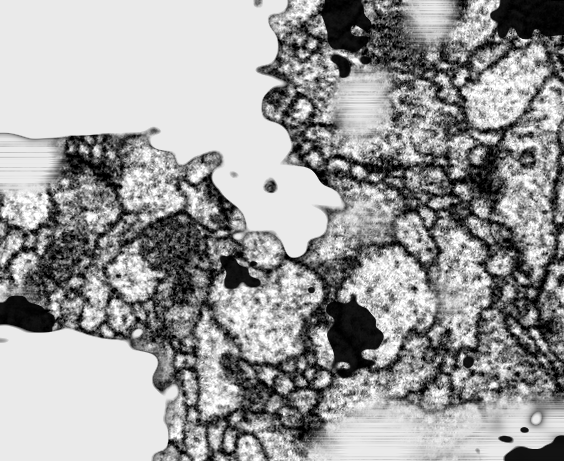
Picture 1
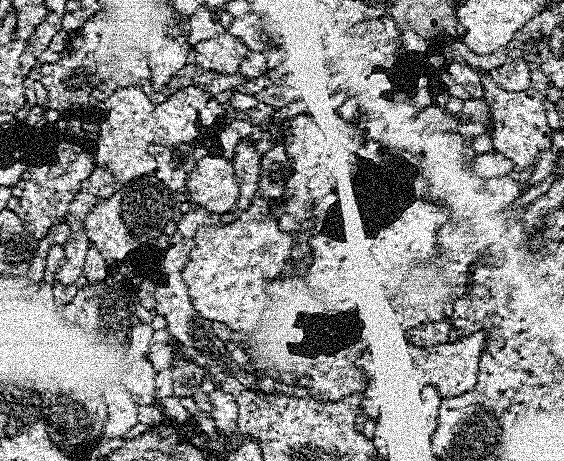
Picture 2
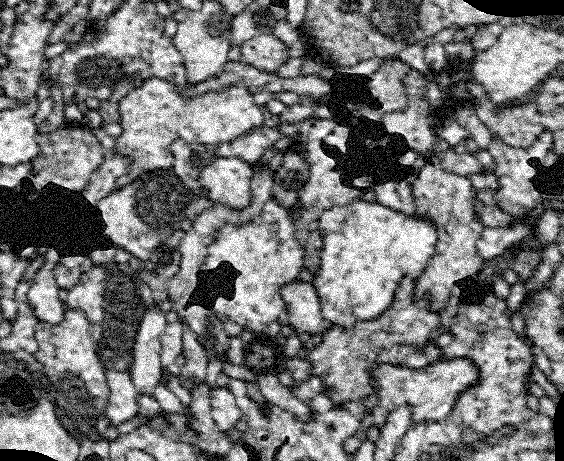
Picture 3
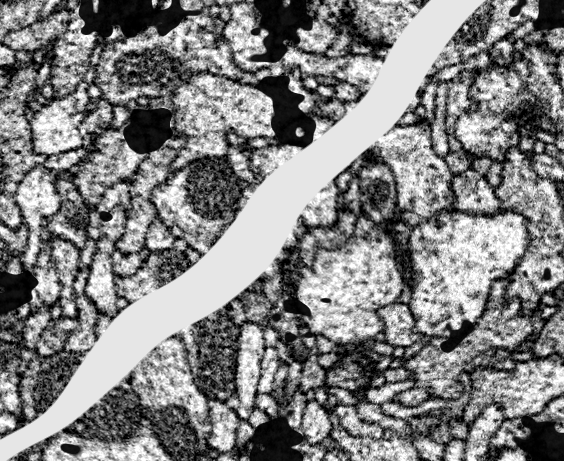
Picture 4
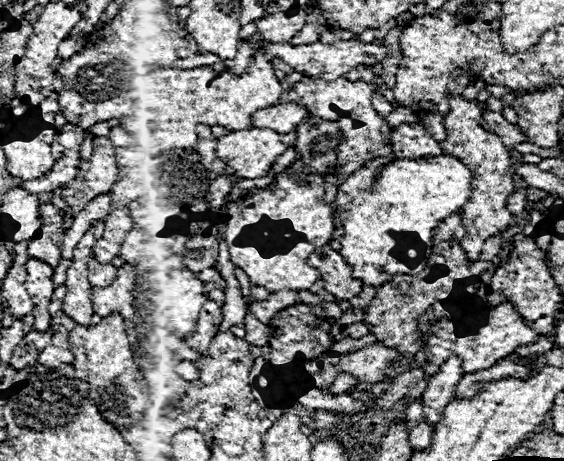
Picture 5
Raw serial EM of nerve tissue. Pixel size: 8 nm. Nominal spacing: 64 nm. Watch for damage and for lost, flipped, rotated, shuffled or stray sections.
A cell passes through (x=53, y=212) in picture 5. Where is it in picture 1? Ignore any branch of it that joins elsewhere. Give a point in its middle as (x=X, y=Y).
(x=32, y=284)

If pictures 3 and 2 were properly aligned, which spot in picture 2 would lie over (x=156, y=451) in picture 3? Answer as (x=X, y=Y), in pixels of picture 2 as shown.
(x=160, y=455)

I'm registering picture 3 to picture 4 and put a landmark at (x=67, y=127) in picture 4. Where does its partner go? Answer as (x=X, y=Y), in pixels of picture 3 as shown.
(x=23, y=133)

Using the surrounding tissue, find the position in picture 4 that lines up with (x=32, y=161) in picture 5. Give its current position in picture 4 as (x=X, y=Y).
(x=60, y=134)

